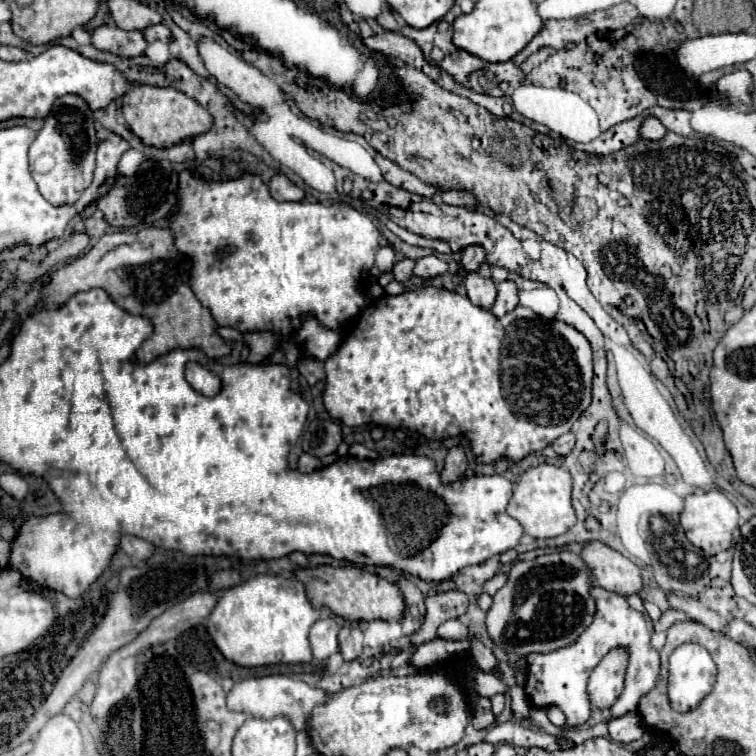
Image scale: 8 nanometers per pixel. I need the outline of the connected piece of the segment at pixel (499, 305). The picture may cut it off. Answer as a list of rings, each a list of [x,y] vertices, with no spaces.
[[[512,281],[498,283],[496,289],[498,289],[498,297],[496,297],[496,303],[490,307],[490,313],[496,315],[496,317],[504,317],[512,309],[516,309],[516,305],[518,305],[518,289],[516,289],[516,285]]]

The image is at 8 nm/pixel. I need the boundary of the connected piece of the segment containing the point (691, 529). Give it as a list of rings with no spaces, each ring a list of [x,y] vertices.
[[[696,491],[684,499],[684,511],[680,513],[680,525],[686,531],[686,537],[700,547],[706,555],[716,555],[720,551],[726,551],[732,545],[732,533],[738,525],[738,511],[734,503],[720,491]]]

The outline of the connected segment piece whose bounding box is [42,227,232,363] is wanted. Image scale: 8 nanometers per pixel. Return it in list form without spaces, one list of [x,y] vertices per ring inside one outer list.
[[[146,227],[138,233],[104,235],[84,257],[52,273],[50,283],[42,287],[42,297],[56,305],[66,303],[74,293],[104,287],[110,297],[128,313],[144,315],[152,321],[154,333],[136,353],[140,363],[150,363],[172,349],[202,349],[208,357],[224,357],[232,345],[220,337],[210,311],[200,305],[190,289],[190,259],[174,245],[174,233],[162,227]]]

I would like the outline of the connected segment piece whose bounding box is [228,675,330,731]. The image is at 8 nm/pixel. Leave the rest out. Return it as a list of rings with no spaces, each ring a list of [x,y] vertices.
[[[270,675],[270,677],[258,677],[258,679],[244,679],[234,685],[234,689],[228,693],[228,709],[242,711],[252,717],[272,719],[278,715],[286,715],[294,727],[300,731],[306,727],[306,721],[316,705],[322,705],[328,701],[330,693],[324,689],[316,689],[306,685],[304,681],[296,681],[288,675]]]

